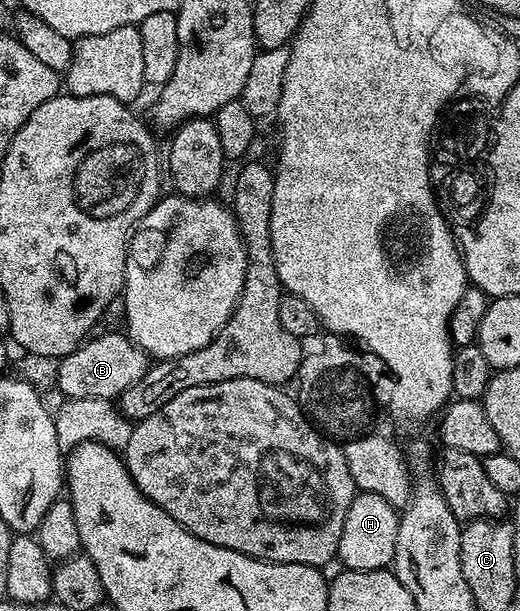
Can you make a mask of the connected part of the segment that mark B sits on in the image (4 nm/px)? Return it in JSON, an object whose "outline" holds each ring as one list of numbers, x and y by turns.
{"outline":[[123,331,106,332,85,339,69,356,63,357,56,368,56,384,61,397,69,400,98,398,112,400,130,390,134,382,143,380,150,367,149,357]]}

